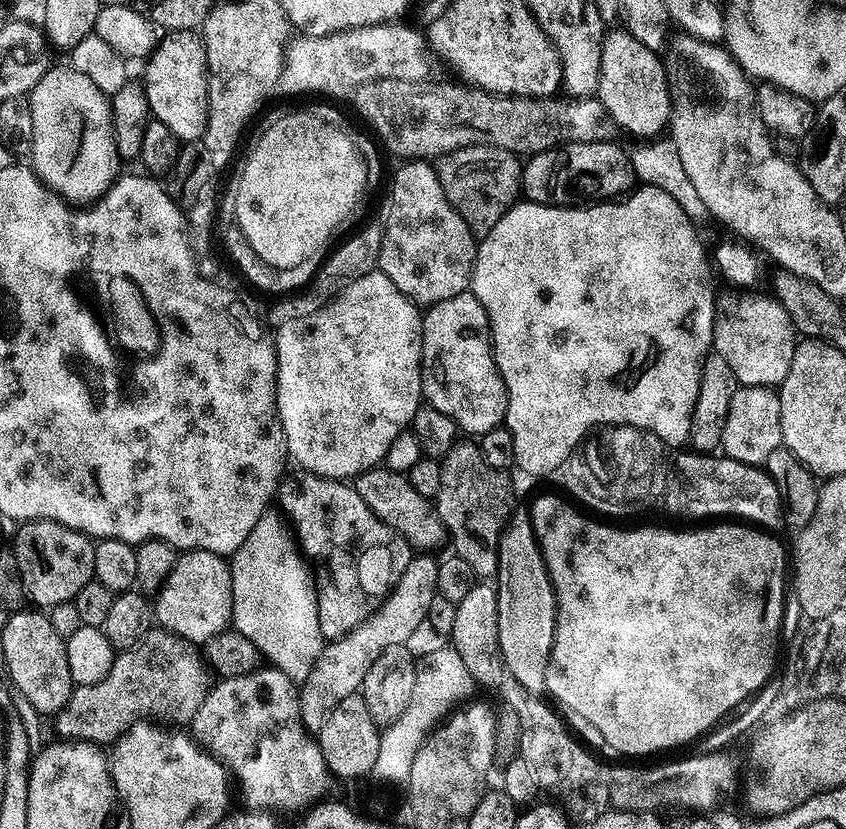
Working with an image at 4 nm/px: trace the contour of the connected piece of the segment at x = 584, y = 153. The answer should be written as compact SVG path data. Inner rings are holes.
M612 140L578 142L527 157L520 174L520 187L525 201L533 204L572 206L579 196L588 202L620 198L633 187L634 175L629 153Z

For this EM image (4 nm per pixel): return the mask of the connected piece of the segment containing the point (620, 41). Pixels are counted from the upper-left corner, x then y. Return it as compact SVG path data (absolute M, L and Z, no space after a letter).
M626 30L609 31L602 46L600 82L595 95L602 102L607 119L617 129L625 128L632 136L656 138L669 127L674 105L674 92L670 87L670 74L664 70L661 53L650 50Z

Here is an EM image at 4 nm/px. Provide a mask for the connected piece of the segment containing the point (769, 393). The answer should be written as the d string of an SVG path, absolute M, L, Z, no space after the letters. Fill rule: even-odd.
M762 386L737 387L734 398L730 398L730 414L726 414L726 426L722 426L720 448L723 455L743 464L767 465L770 454L782 447L782 406L780 405L779 391Z

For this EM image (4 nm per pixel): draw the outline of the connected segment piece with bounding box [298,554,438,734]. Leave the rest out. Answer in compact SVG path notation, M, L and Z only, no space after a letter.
M432 554L413 555L396 587L389 593L379 611L365 620L341 640L325 643L310 678L299 687L300 717L309 733L318 734L334 706L342 698L357 695L363 689L366 670L374 666L374 658L395 644L407 645L408 639L425 627L430 602L437 596L438 559Z

